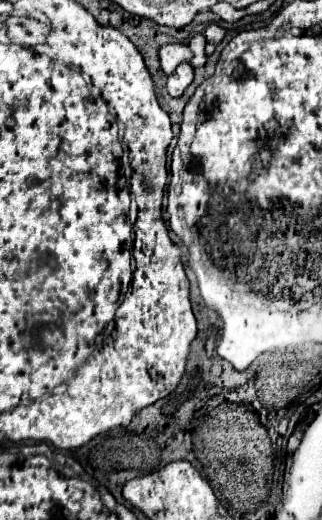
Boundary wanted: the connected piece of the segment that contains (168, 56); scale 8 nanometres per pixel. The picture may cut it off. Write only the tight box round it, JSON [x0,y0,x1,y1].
[160,44,192,74]

